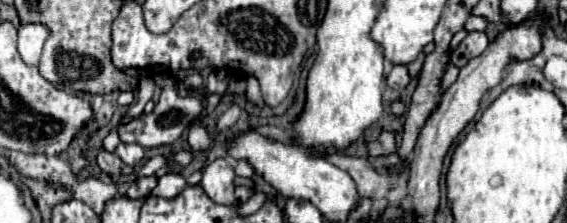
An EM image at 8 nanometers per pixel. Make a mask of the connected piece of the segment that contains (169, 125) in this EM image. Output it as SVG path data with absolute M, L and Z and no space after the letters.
M169 74L157 76L157 84L163 88L163 92L161 92L161 98L155 104L153 112L151 114L143 112L139 118L133 118L131 122L127 122L127 130L119 130L121 142L135 142L135 144L139 144L143 148L173 144L181 136L181 132L189 128L189 122L203 112L201 102L197 98L189 98L189 96L179 96L177 94L177 90L175 90Z

